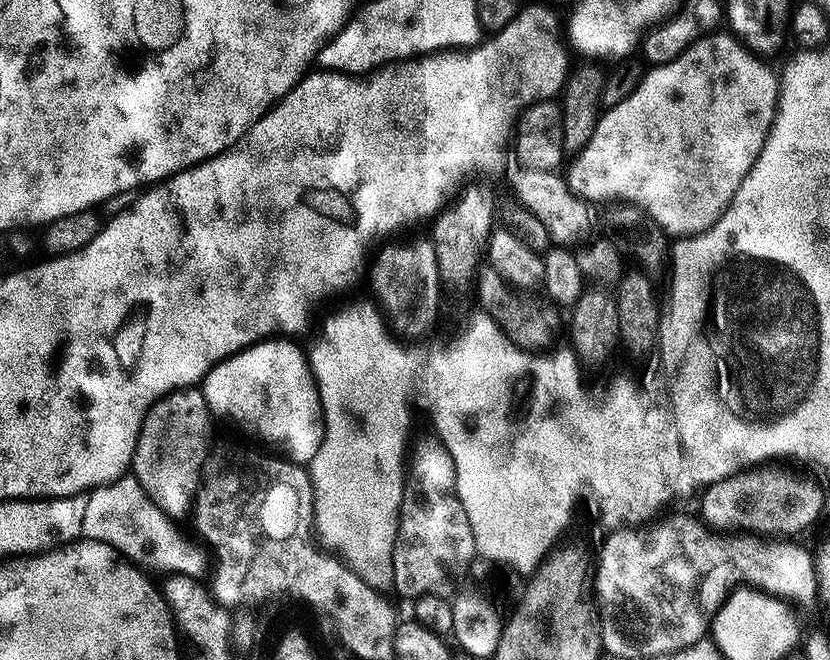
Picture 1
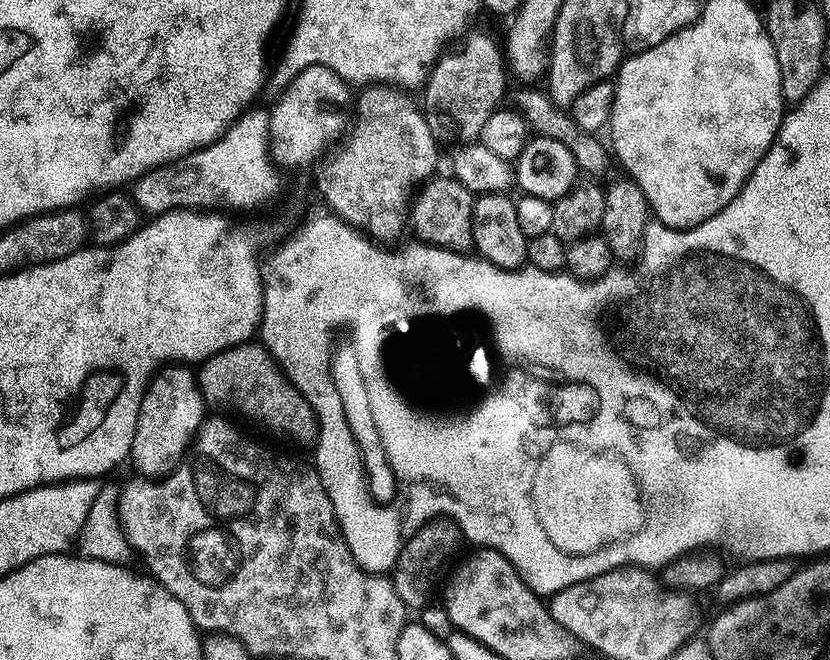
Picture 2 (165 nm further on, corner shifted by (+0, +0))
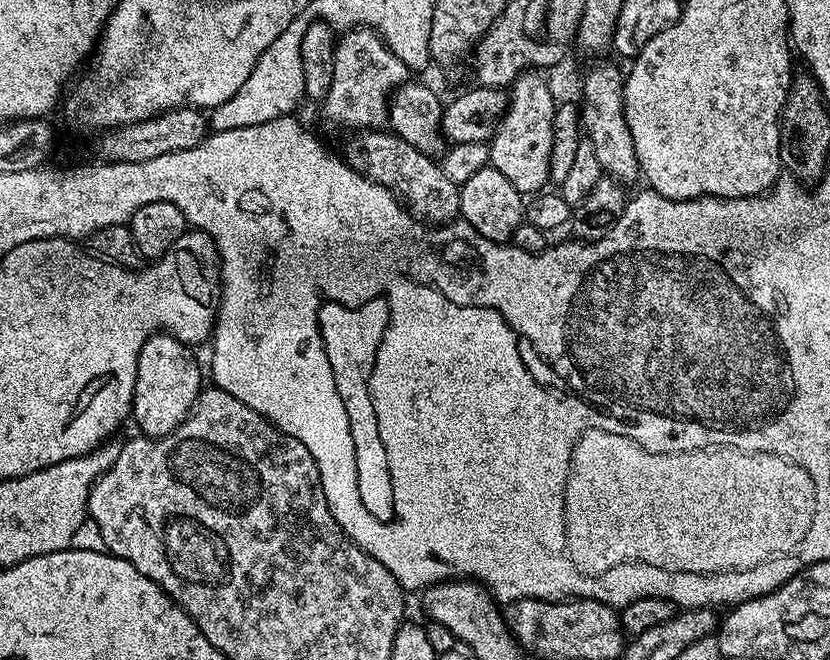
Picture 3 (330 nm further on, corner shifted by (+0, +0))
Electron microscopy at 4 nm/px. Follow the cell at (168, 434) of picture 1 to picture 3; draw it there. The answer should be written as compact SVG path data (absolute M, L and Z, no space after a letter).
M167 334L152 336L142 346L138 374L134 382L132 395L131 419L144 434L170 434L176 427L192 415L196 404L198 387L196 388L196 364L188 360L189 345L175 340Z

